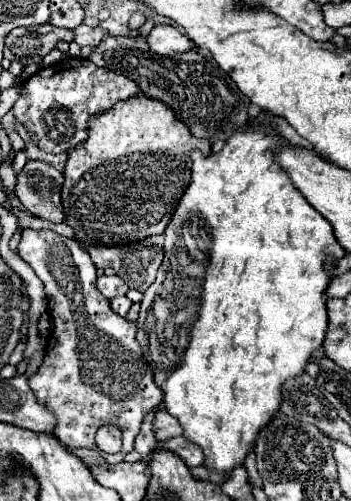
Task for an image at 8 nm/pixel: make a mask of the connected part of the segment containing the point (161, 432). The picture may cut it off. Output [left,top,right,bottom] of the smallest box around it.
[154,410,182,440]

